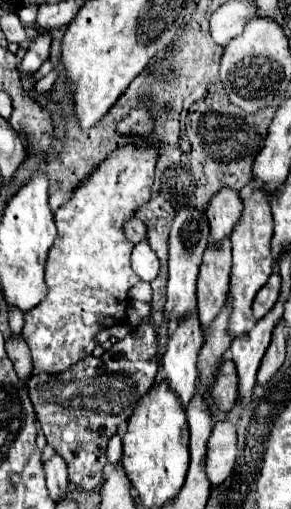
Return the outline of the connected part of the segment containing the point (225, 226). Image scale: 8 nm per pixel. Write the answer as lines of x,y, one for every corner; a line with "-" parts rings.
221,190
209,202
207,220
209,220
209,230
211,230
211,246
219,246
223,238
231,236
243,212
239,210
239,206
241,206
241,198
239,194
235,194
235,190

